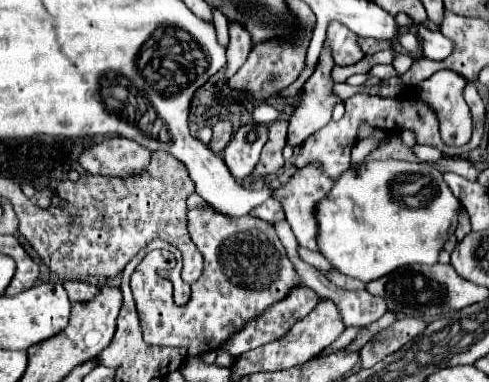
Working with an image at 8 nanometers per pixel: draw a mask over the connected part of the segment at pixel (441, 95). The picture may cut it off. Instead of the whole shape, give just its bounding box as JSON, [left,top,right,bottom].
[419,70,473,146]

